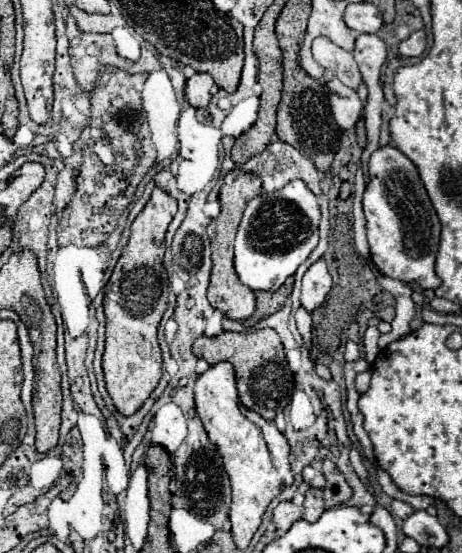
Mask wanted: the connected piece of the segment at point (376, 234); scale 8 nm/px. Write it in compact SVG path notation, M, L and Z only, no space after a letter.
M381 146L369 158L369 182L363 194L363 212L371 260L381 274L401 282L417 282L423 288L437 288L441 284L435 274L441 224L419 178L417 166L395 146Z

